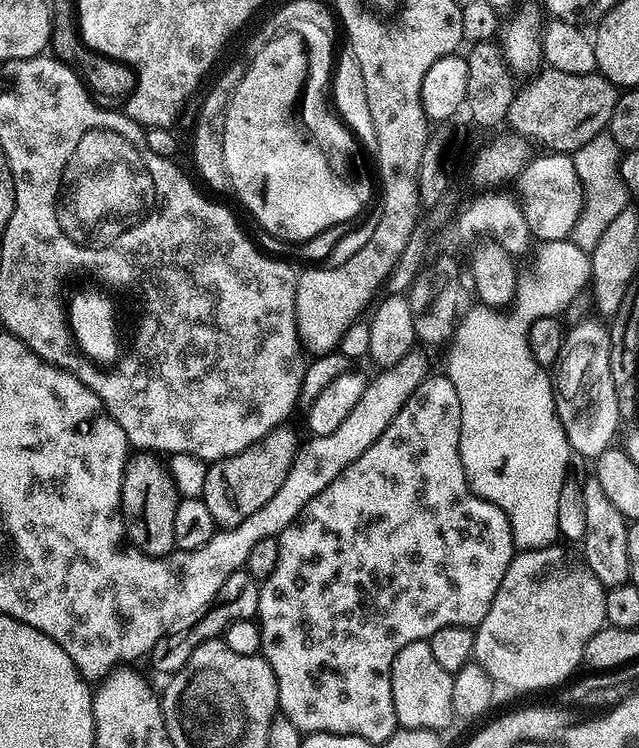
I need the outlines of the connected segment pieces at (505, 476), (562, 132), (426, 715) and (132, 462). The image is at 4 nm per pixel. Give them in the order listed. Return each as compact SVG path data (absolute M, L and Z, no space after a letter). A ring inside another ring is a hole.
M571 239L567 240L545 240L540 246L540 254L536 258L536 272L533 276L521 275L517 282L516 299L512 309L508 311L487 308L483 306L475 306L461 315L457 325L456 333L452 336L448 352L448 368L446 375L450 378L450 382L454 382L454 390L458 390L458 402L462 406L462 426L460 427L460 453L462 454L462 470L466 470L466 478L472 492L478 494L483 500L489 500L494 506L499 508L506 506L512 508L514 500L544 500L544 492L538 494L540 490L540 478L542 476L534 476L534 472L540 470L538 462L544 462L546 458L546 482L548 482L548 474L554 474L554 468L562 468L562 466L570 466L573 463L574 453L571 445L568 444L566 430L563 429L562 422L559 421L559 414L556 413L556 393L554 391L554 380L550 375L549 369L543 368L538 362L534 362L534 354L530 354L530 346L528 345L528 331L534 322L538 322L538 318L546 318L547 316L560 316L563 308L568 308L576 300L576 295L580 291L589 287L592 279L592 257L589 253L584 252L574 244ZM534 478L536 478L536 494L530 494L530 486L534 488Z
M545 67L532 78L525 88L524 85L517 87L514 102L510 102L506 124L516 131L517 137L528 142L537 140L544 147L541 149L549 153L573 154L607 129L618 89L605 76L596 72L564 74L560 70Z
M427 640L410 642L410 646L402 646L394 658L394 666L390 670L390 694L394 694L394 714L400 728L421 728L431 732L440 732L454 724L454 682L453 673L442 670L442 665L434 658Z
M147 450L129 455L122 480L120 513L124 515L124 530L131 547L148 556L167 556L176 548L174 542L174 514L182 497L174 486L167 465L159 455Z

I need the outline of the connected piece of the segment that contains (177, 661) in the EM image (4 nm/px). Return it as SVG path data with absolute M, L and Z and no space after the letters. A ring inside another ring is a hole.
M241 570L230 574L230 578L226 578L226 582L222 586L219 594L221 601L228 600L225 604L221 602L213 603L212 607L205 612L201 620L196 620L189 628L173 630L167 636L163 636L150 653L150 661L152 660L152 668L156 672L165 672L171 674L177 672L184 663L190 658L190 654L198 645L207 640L215 640L221 635L227 624L232 624L235 620L248 620L256 616L258 610L258 602L260 601L261 581L255 580L247 570Z

